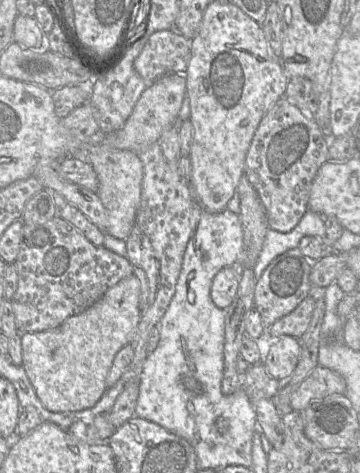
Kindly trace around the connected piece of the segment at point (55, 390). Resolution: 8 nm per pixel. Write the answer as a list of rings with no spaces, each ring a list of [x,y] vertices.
[[[135,275],[109,288],[93,305],[66,319],[59,327],[21,334],[22,367],[34,392],[45,409],[51,412],[73,412],[93,407],[107,390],[106,377],[116,354],[133,340],[141,317],[140,282]]]

